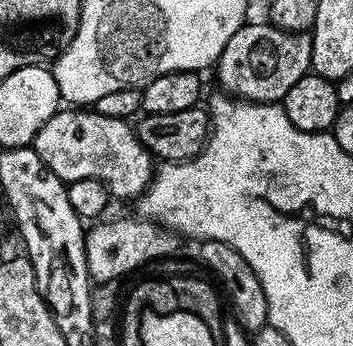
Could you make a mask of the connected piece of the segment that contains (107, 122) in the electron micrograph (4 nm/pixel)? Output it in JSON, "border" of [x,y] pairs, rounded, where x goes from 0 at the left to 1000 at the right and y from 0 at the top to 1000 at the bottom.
{"border":[[[266,312],[159,318],[105,382],[93,431],[173,523],[195,529],[261,514],[295,526],[317,575],[385,575],[414,549],[439,494],[433,451],[397,413],[374,355],[346,341],[286,335]]]}

